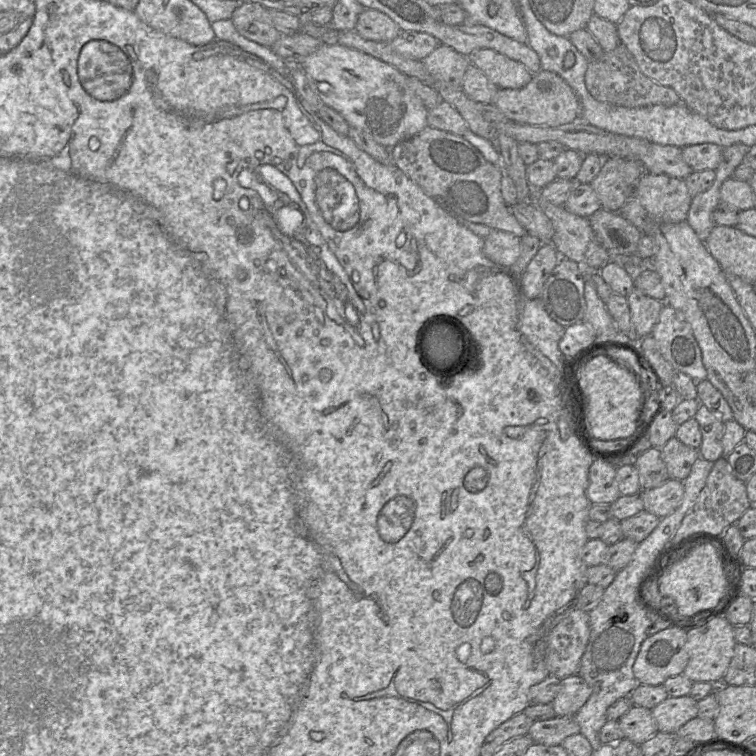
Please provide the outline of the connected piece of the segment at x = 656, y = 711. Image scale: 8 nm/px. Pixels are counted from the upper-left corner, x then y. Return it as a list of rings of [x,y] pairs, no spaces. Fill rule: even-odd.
[[[690,695],[668,696],[652,709],[658,731],[675,734],[685,723],[698,716],[698,701]]]

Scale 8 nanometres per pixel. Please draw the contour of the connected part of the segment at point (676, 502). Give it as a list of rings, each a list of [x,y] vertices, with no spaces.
[[[669,478],[661,486],[641,489],[644,510],[659,518],[674,512],[681,504],[684,495],[683,481]]]

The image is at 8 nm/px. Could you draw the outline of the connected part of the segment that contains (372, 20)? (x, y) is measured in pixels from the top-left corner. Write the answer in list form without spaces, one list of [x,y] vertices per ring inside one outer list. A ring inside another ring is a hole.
[[[365,9],[354,30],[364,39],[379,42],[390,42],[402,31],[389,16],[375,9]]]

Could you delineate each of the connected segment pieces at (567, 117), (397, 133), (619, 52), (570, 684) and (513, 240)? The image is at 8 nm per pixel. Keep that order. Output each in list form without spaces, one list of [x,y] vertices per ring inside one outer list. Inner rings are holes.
[[[542,69],[520,89],[499,89],[491,104],[507,118],[520,124],[555,127],[581,117],[580,101],[574,90],[558,74]]]
[[[322,44],[299,63],[321,102],[340,113],[350,127],[362,130],[383,147],[391,149],[428,126],[428,109],[408,87],[407,76],[372,55],[339,44]]]
[[[622,43],[614,50],[605,52],[601,59],[588,63],[585,84],[596,100],[627,108],[650,105],[672,106],[682,101],[672,88],[662,86],[645,76],[633,55]]]
[[[579,674],[561,679],[560,690],[552,701],[556,716],[574,716],[591,694],[591,687]]]
[[[492,229],[483,237],[482,251],[492,262],[503,267],[512,267],[521,253],[521,241],[510,232]]]

